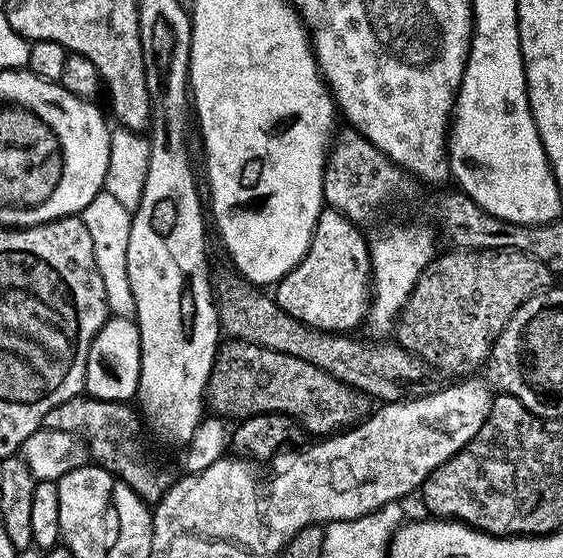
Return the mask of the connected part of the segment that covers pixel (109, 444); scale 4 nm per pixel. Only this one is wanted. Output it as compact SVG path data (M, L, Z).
M81 394L62 402L62 406L54 406L54 410L46 414L43 427L79 436L87 444L91 459L99 467L126 482L126 486L130 486L130 490L138 493L149 505L159 504L160 499L172 489L174 475L172 476L171 470L159 468L148 457L148 448L144 445L143 434L140 433L142 420L131 403L102 401Z

